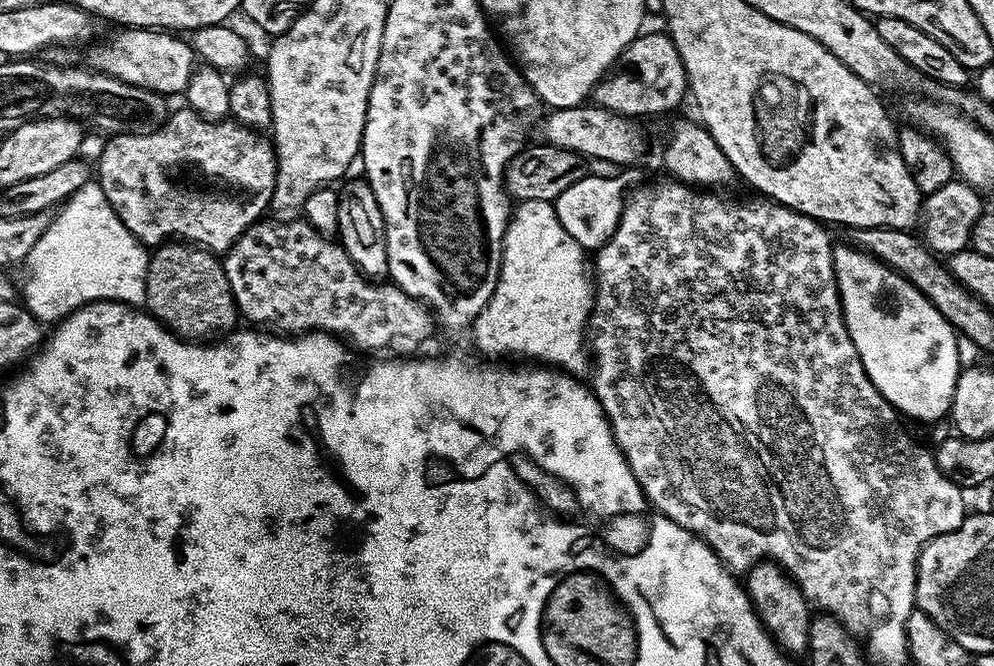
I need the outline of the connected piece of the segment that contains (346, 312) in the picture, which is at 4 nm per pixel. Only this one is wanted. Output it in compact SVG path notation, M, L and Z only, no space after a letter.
M261 218L256 223L251 224L243 234L234 242L234 246L223 253L222 263L226 272L226 278L230 282L230 290L233 292L239 315L245 320L248 319L252 326L267 326L276 334L303 334L305 332L326 332L337 338L343 338L353 349L361 348L364 352L376 352L372 354L391 354L396 358L408 358L416 352L432 336L432 324L434 328L434 316L428 305L420 300L415 300L413 296L407 296L394 283L373 282L369 277L363 276L354 266L354 262L346 254L346 250L335 239L322 235L314 226L310 226L303 218Z

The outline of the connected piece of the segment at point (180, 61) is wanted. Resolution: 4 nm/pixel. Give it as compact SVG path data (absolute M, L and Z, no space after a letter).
M121 27L109 40L95 44L87 49L86 60L87 67L93 72L113 76L130 86L154 90L169 98L186 92L191 76L198 67L198 57L192 51L191 43L168 30Z

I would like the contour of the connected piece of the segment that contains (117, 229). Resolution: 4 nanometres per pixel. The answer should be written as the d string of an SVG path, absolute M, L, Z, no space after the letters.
M90 182L82 186L62 207L53 215L50 226L38 238L34 250L30 250L26 267L28 277L22 280L22 296L26 307L41 325L52 326L64 320L74 310L99 300L113 300L129 306L143 305L146 298L146 274L150 252L140 243L130 230L114 214L102 186L98 182Z

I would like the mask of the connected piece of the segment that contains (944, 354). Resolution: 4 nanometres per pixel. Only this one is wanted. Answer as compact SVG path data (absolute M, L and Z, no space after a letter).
M837 243L835 247L833 247L832 265L834 266L834 278L836 279L836 293L840 295L840 309L844 315L844 325L850 334L850 338L854 342L854 350L858 350L858 358L862 358L862 366L866 370L870 382L874 382L877 390L892 403L892 407L896 409L901 417L907 418L907 416L909 416L912 420L940 420L944 416L945 419L952 411L954 386L958 382L962 367L960 359L958 358L958 346L956 345L958 333L956 329L953 328L951 322L940 313L901 272L896 272L890 266L883 264L881 260L874 259L869 252L861 252L859 248L853 246L851 243Z

